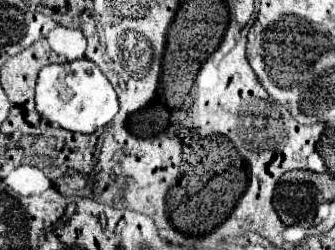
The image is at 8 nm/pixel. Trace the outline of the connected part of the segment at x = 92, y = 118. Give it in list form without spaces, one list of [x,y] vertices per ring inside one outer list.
[[[82,58],[66,64],[50,64],[40,70],[36,82],[36,110],[50,124],[58,124],[76,134],[92,134],[114,118],[118,112],[118,98],[100,68]]]

